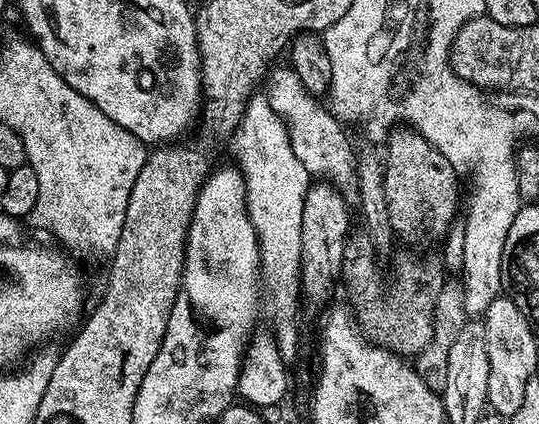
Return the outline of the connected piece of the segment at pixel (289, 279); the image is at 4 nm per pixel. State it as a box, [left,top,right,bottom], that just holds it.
[232,95,311,363]

